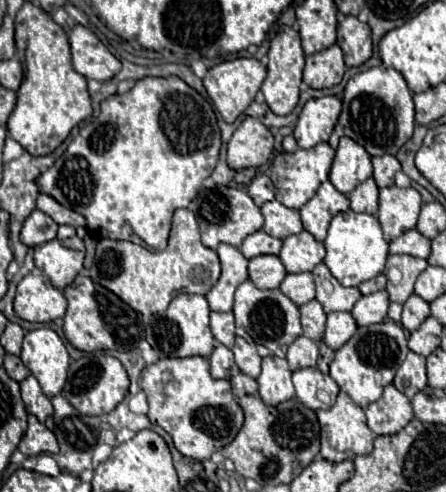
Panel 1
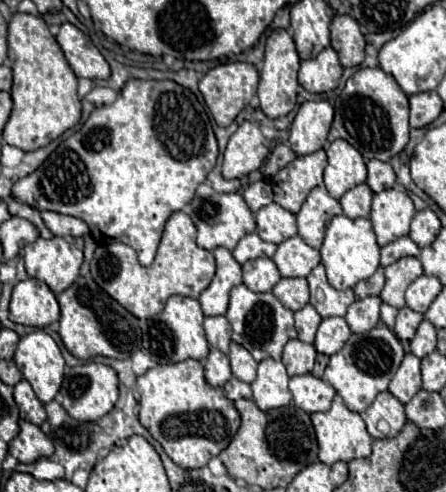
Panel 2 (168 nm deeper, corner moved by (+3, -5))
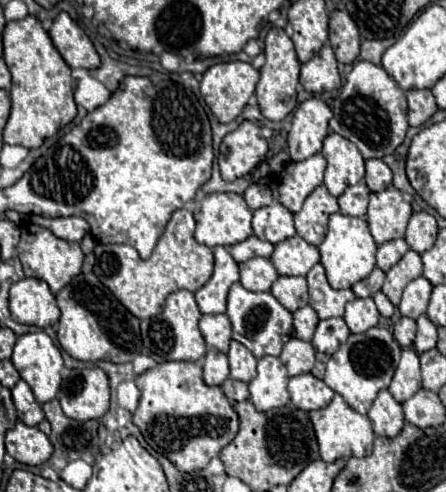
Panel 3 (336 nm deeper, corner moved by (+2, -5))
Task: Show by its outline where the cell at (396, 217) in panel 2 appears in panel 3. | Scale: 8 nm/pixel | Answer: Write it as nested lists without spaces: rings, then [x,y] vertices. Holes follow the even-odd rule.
[[[388,187],[380,193],[370,195],[366,221],[378,245],[404,237],[410,215],[412,207],[408,201],[404,201],[396,187]]]

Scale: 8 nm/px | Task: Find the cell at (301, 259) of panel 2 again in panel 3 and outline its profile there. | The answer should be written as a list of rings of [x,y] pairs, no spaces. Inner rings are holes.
[[[294,235],[274,247],[270,261],[278,275],[306,275],[320,261],[320,253],[314,245]]]

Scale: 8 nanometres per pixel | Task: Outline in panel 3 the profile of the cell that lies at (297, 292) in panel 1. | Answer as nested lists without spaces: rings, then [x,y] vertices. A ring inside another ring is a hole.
[[[278,277],[270,289],[270,293],[288,309],[296,311],[308,305],[308,287],[304,277]]]

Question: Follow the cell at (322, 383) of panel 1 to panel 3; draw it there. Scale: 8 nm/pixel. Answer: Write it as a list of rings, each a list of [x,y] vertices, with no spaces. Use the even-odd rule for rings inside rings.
[[[312,373],[292,377],[288,383],[288,391],[292,403],[302,411],[322,409],[334,397],[334,391],[322,379],[316,379]]]

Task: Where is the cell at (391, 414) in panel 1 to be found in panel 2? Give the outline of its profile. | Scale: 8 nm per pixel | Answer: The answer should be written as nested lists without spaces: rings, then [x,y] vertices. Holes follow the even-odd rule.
[[[383,391],[377,395],[377,399],[371,403],[371,407],[363,413],[363,419],[367,423],[369,435],[375,439],[393,439],[399,435],[399,431],[407,423],[403,403],[399,399],[395,399],[389,391]],[[379,421],[385,421],[389,425],[387,433],[377,429]]]

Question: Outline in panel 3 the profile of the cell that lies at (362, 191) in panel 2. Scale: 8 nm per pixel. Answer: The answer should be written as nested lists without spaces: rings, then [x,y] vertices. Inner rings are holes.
[[[364,183],[348,187],[338,197],[340,213],[342,215],[352,215],[352,217],[364,217],[366,215],[366,207],[368,207],[368,195],[370,195],[370,191],[368,191],[368,187]]]

